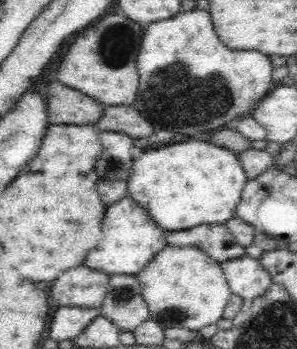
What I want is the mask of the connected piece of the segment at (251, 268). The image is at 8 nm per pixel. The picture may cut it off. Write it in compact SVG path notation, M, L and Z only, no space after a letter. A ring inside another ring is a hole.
M241 256L220 263L231 293L243 299L259 297L272 283L271 276L258 259Z

